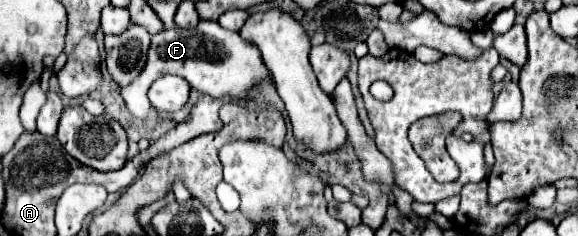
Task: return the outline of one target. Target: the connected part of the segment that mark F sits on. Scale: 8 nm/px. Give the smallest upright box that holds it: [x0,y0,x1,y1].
[120,21,270,119]

